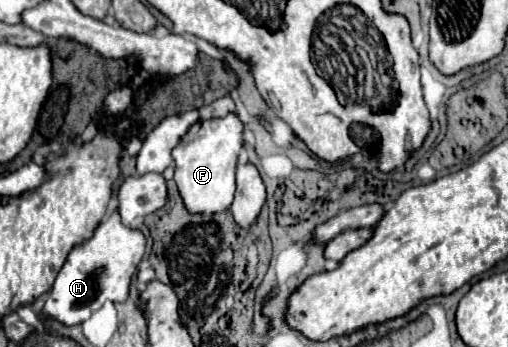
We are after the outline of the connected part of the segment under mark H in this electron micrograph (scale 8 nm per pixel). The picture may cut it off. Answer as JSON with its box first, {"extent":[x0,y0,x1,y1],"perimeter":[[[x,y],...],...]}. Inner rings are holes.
{"extent":[41,213,145,325],"perimeter":[[[111,213],[93,233],[89,241],[75,247],[63,269],[59,271],[51,293],[45,297],[41,311],[43,319],[57,319],[63,325],[79,325],[87,321],[105,301],[125,301],[129,293],[131,277],[143,257],[145,237],[141,231],[129,229],[121,223],[119,213]]]}

